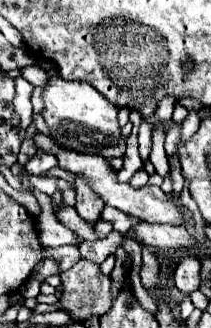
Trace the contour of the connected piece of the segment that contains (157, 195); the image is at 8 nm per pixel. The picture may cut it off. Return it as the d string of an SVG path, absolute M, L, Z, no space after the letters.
M36 133L36 145L40 149L46 149L46 151L52 151L58 159L58 165L74 175L84 175L84 179L96 189L96 193L104 199L106 205L110 207L116 207L118 211L126 213L126 215L134 215L134 217L140 217L148 223L168 223L168 225L182 225L184 223L184 215L182 211L178 209L178 205L160 189L160 187L142 187L142 189L132 189L128 183L118 183L116 181L116 171L112 171L108 167L108 163L104 161L104 157L96 157L96 155L82 155L82 153L72 153L72 151L66 151L66 149L60 149L56 147L48 137L44 137L42 133Z

